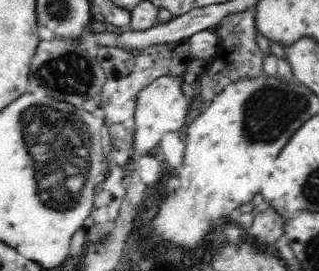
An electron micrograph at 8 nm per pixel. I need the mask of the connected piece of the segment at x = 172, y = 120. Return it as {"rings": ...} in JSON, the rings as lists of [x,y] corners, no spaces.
{"rings":[[[164,75],[159,76],[146,86],[138,95],[136,107],[136,128],[134,134],[135,158],[147,154],[160,142],[164,132],[183,130],[184,120],[188,114],[188,100],[184,97],[184,77]]]}

